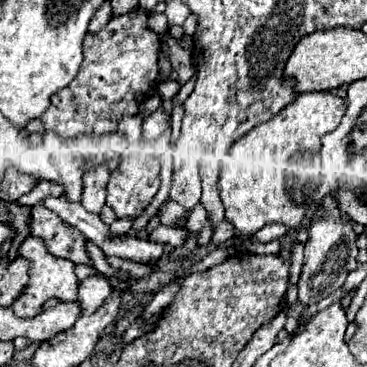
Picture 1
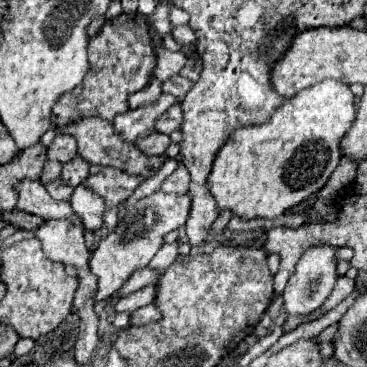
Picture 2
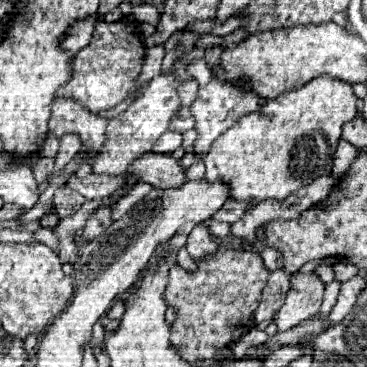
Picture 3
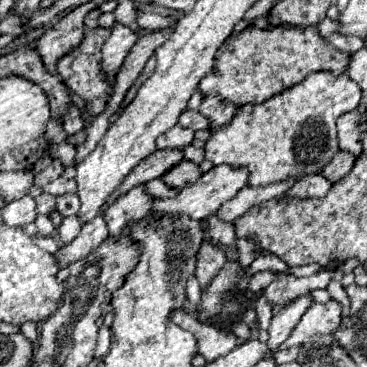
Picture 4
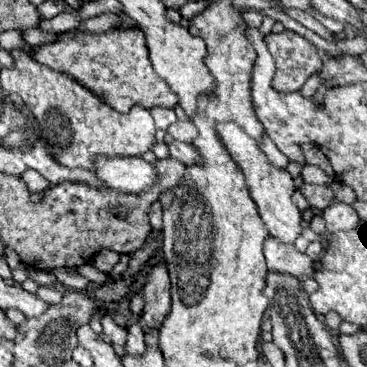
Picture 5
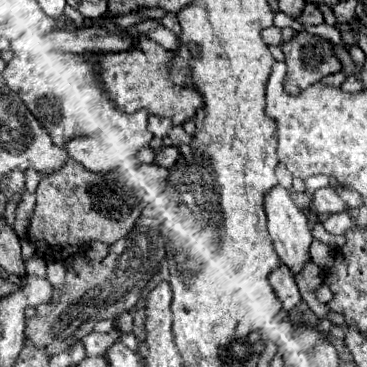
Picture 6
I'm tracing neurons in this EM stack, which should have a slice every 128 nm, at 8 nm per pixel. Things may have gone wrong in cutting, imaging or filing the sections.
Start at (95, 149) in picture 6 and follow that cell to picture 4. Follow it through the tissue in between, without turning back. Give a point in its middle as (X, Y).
(220, 184)

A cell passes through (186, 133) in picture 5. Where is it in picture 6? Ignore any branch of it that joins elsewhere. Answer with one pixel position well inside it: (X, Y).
(179, 137)

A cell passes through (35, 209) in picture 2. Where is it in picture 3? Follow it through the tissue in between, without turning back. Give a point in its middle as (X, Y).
(17, 185)

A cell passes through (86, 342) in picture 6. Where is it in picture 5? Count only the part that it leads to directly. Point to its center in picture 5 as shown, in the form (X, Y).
(83, 360)

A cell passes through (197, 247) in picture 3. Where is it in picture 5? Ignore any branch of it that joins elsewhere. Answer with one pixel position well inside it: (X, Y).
(156, 289)

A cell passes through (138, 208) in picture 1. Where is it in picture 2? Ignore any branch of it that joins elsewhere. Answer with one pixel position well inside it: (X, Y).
(115, 187)

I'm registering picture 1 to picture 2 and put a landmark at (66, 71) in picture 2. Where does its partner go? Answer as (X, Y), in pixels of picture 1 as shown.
(58, 68)

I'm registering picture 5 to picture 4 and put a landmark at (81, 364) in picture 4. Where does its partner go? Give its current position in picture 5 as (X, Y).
(285, 364)

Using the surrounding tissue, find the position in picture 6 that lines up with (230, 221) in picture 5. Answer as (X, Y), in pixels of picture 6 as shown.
(234, 228)

